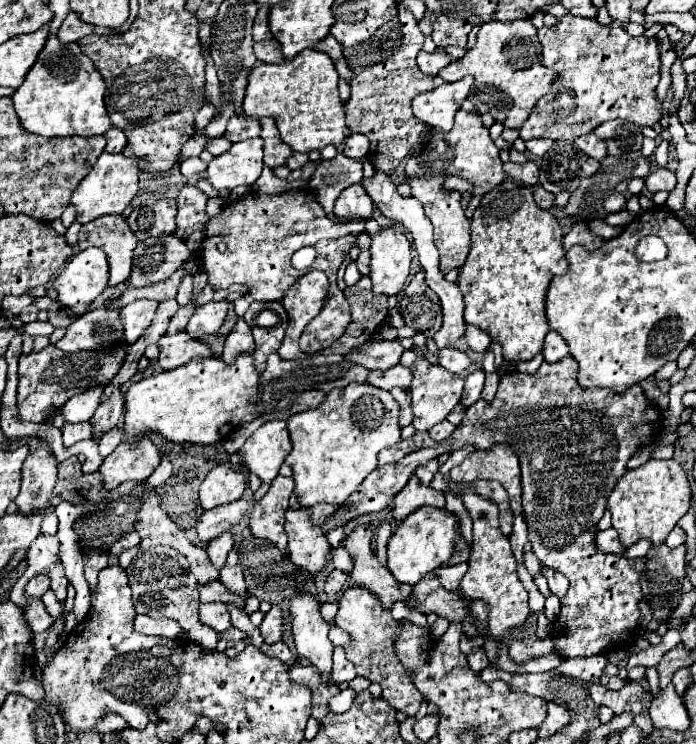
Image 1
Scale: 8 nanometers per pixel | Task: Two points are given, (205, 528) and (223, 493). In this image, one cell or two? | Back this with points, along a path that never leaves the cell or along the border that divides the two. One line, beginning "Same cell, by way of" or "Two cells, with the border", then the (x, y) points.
Two cells, with the border (203, 510), (215, 509), (220, 505), (232, 503), (232, 501), (239, 501), (241, 498), (244, 497)

